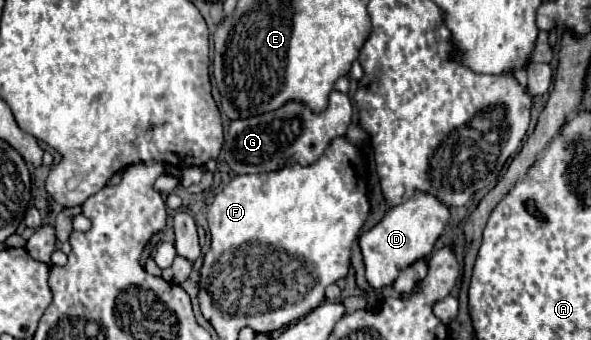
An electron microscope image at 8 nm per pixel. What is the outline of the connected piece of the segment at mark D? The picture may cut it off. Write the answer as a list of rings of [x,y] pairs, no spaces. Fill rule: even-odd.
[[[415,192],[415,196],[403,204],[389,208],[383,220],[359,238],[359,248],[365,262],[365,278],[369,286],[375,290],[387,288],[397,280],[401,270],[415,264],[417,260],[427,258],[437,238],[443,234],[447,220],[449,208],[445,204],[439,204],[435,196],[427,196],[423,192]]]

